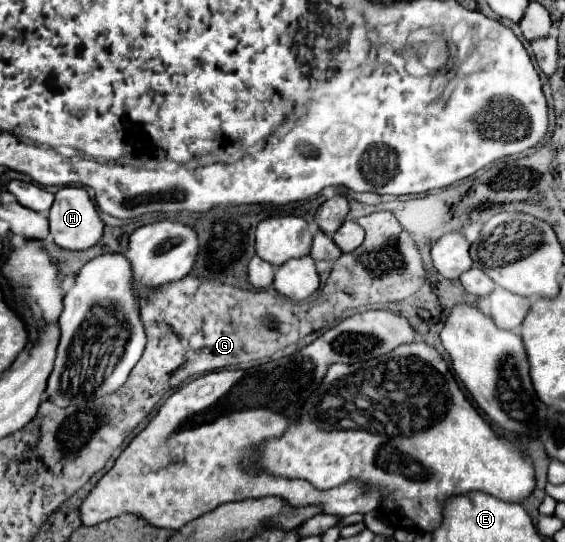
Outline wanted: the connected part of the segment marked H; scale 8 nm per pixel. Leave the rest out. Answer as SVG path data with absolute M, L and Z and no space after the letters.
M64 186L56 192L56 200L48 212L48 222L50 222L50 234L54 242L66 250L92 248L102 238L104 232L104 222L100 220L96 206L92 204L88 192L80 186Z

